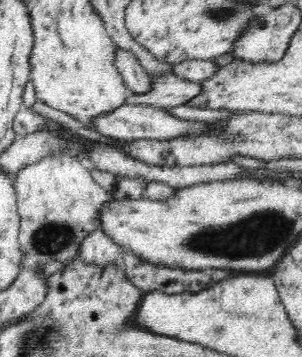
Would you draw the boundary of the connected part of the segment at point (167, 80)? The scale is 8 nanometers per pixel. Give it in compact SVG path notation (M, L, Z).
M173 73L151 76L152 87L146 93L133 93L126 98L133 105L149 105L168 109L187 104L200 93L200 83L191 82Z

